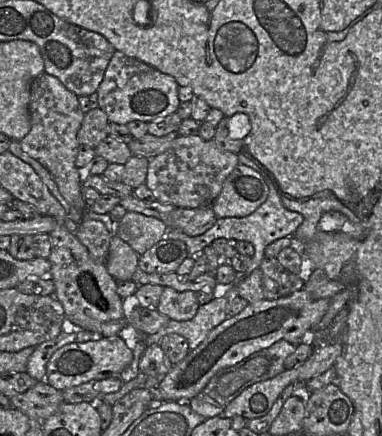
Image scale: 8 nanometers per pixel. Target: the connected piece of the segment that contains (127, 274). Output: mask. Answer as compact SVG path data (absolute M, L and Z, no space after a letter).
M113 235L105 267L116 281L130 281L138 269L138 256L129 244Z

